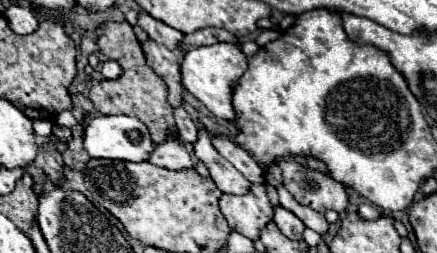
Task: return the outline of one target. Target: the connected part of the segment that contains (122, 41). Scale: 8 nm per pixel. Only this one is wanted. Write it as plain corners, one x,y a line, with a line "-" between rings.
111,22
111,24
103,24
99,30
99,46
101,52
107,58
117,60
125,74
115,78
115,80
103,80
97,86
91,88
91,102
95,106
97,112
101,114
127,114
127,116
135,116
139,118
151,132
151,140
155,144
165,142
165,134
169,130
175,130
175,122
173,122
173,108
167,104
167,84
163,82
163,78
159,78
147,64
139,46
137,36
133,34
133,28
127,22

